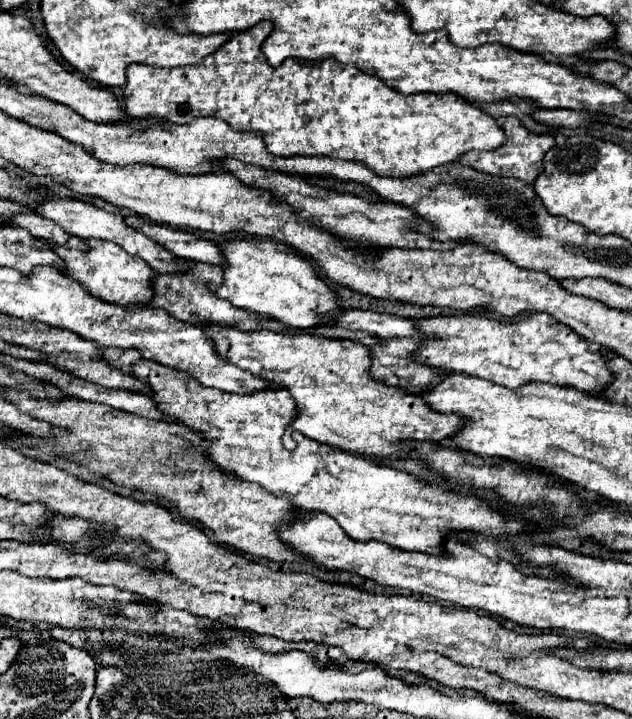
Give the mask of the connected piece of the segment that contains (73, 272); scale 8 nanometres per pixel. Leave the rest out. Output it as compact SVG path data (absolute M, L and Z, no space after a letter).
M84 239L84 243L88 245L86 251L66 249L50 243L50 247L58 253L58 257L64 263L62 273L66 277L78 281L88 289L88 293L104 301L116 301L118 305L130 305L132 301L136 301L138 305L148 303L148 281L150 281L152 269L144 259L124 253L124 249L120 249L116 243L110 243L110 241Z

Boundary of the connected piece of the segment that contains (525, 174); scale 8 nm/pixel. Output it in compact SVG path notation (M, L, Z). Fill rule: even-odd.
M506 117L504 123L502 123L502 129L504 129L504 135L508 139L504 145L500 145L494 151L468 151L458 159L458 163L468 165L468 167L472 167L476 171L482 171L482 173L500 175L500 177L516 177L520 181L532 183L544 171L542 159L544 159L546 151L554 145L554 137L552 135L530 133L528 129L524 129L520 125L520 121L516 117Z

